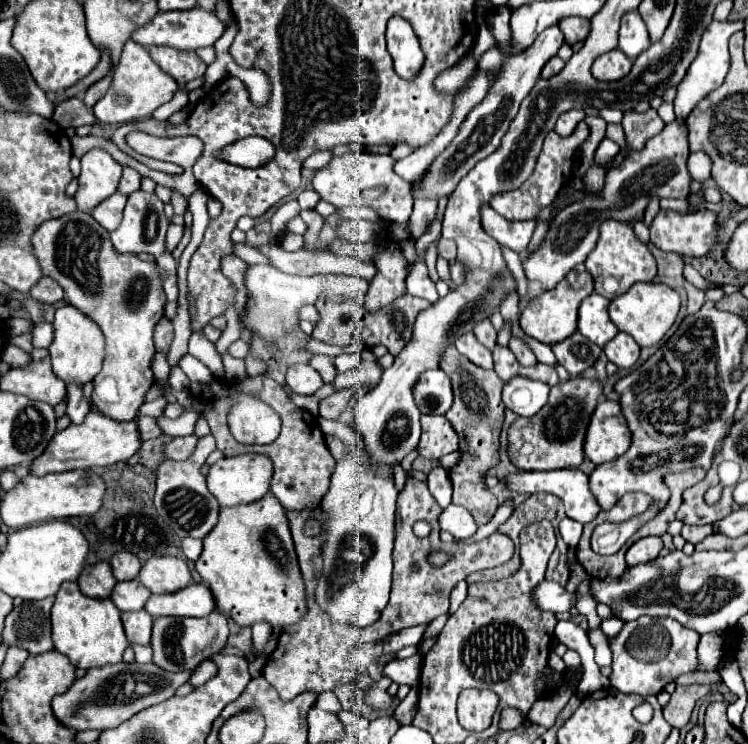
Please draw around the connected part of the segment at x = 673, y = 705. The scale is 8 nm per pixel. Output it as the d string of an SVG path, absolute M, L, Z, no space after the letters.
M717 680L715 684L689 684L689 686L677 686L675 692L671 694L669 704L663 708L663 716L671 726L683 728L689 718L691 712L695 708L695 702L701 700L703 696L707 696L709 692L713 692L723 680Z

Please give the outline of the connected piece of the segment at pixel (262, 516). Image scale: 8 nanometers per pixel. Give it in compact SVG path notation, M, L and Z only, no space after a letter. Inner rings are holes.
M273 494L253 504L221 508L217 526L203 538L203 552L195 568L215 598L215 612L233 618L239 626L267 622L273 634L281 634L307 614L307 592L285 508Z

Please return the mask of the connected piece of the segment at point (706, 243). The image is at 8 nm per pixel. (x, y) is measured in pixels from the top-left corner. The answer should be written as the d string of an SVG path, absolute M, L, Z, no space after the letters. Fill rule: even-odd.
M701 208L693 214L659 210L659 214L655 216L651 224L651 242L665 252L677 252L681 256L693 256L693 258L707 256L717 246L717 236L719 236L717 212L707 210L707 208Z

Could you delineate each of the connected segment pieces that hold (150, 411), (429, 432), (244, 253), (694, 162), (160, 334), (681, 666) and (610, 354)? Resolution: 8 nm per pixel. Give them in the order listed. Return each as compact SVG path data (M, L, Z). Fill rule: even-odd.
M161 396L161 398L153 400L153 402L145 402L145 404L139 408L137 418L141 418L141 416L153 416L153 418L157 418L157 416L161 416L161 412L163 412L165 404L167 404L165 396Z
M421 416L421 442L419 452L429 460L437 460L449 452L457 450L457 434L445 416Z
M233 244L233 252L235 252L243 262L247 262L247 264L259 264L259 262L269 264L267 258L263 258L261 254L257 254L257 250L255 250L255 248L249 248L247 244Z
M691 152L687 160L687 170L691 172L691 178L697 182L705 182L711 174L711 160L703 152Z
M161 318L155 326L155 348L161 352L161 346L169 346L173 342L173 324L167 318Z
M641 616L637 620L625 622L623 630L617 636L607 638L613 652L613 672L609 676L611 686L627 694L657 696L677 676L685 672L695 672L695 638L699 638L697 632L681 626L673 618Z
M619 332L619 336L613 338L603 350L609 362L617 364L619 368L631 368L639 360L639 346L629 334L623 334L623 332Z

